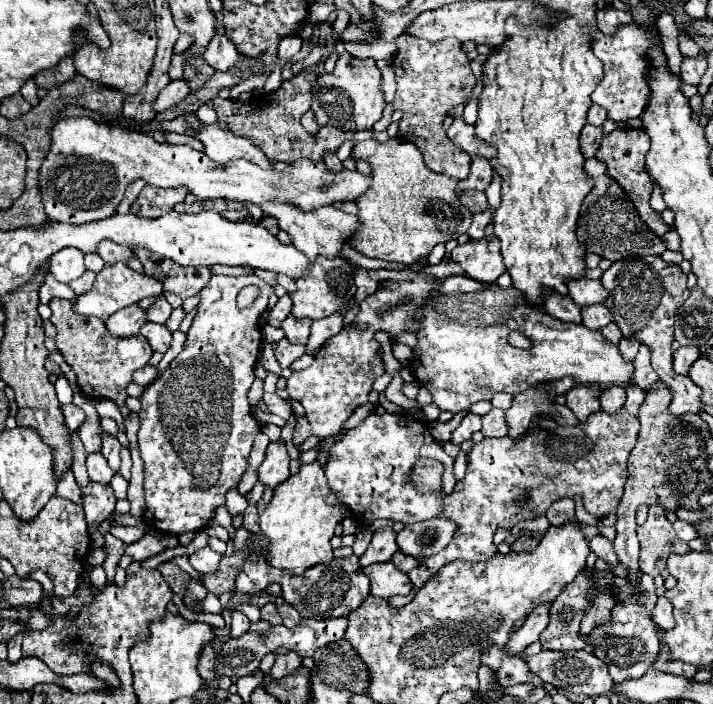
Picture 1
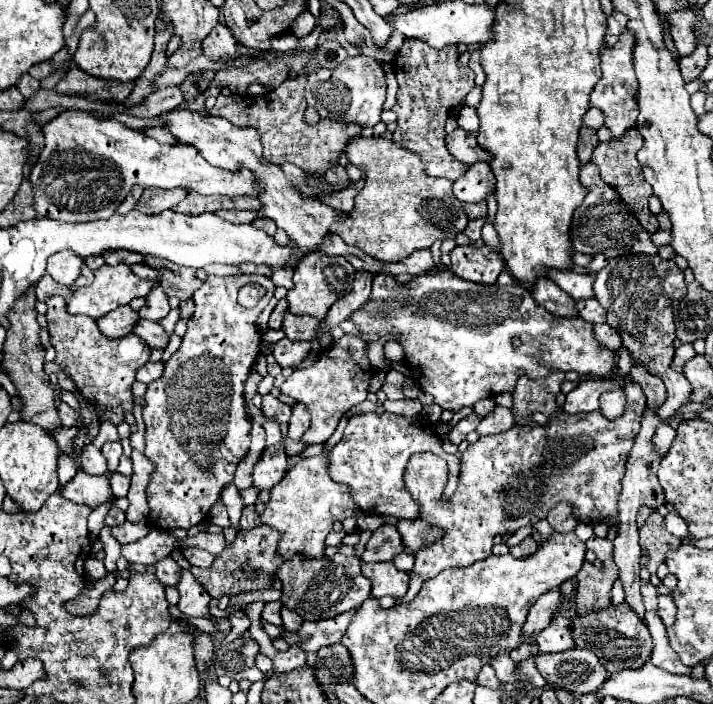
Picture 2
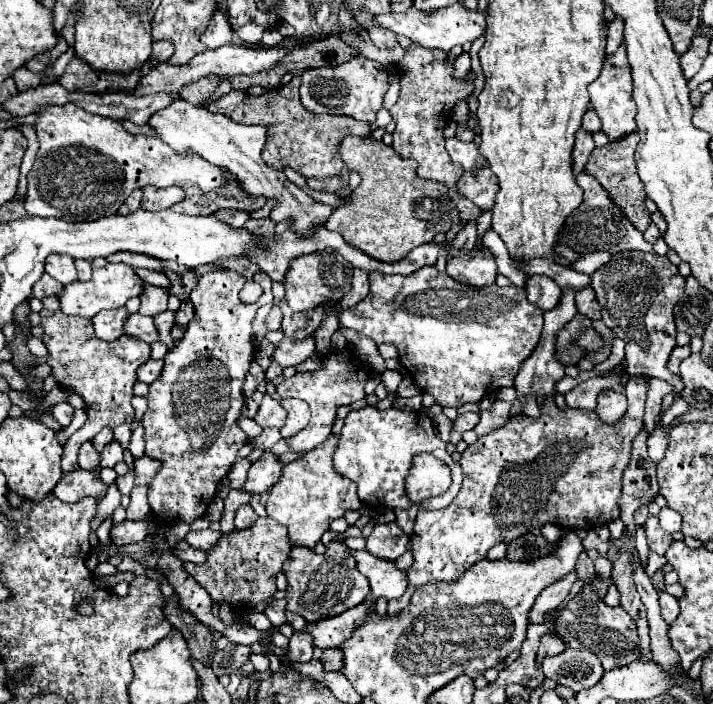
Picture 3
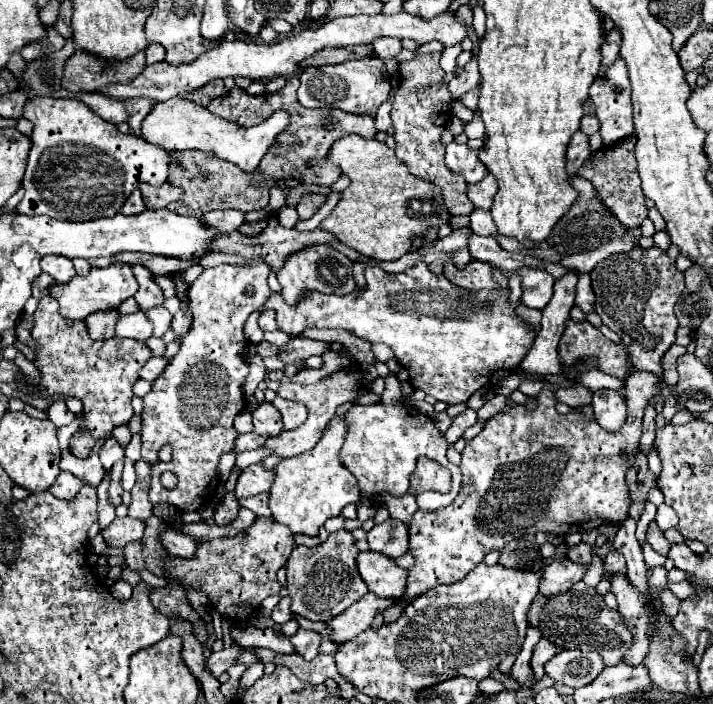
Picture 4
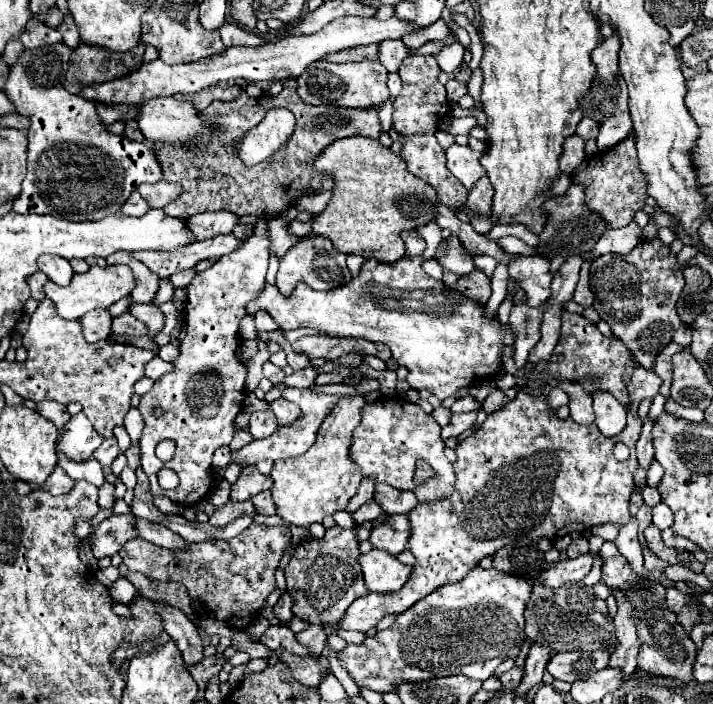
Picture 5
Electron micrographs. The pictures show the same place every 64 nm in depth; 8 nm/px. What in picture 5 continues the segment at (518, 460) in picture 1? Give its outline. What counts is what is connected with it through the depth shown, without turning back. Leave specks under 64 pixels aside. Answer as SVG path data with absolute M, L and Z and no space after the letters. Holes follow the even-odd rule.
M640 366L634 368L634 374L628 384L628 390L632 396L632 404L628 408L628 424L614 438L602 436L596 424L580 426L570 418L560 420L556 414L548 412L546 396L532 396L520 390L514 400L510 400L496 412L488 414L486 422L474 436L462 440L456 446L456 462L452 462L456 482L454 482L452 496L430 502L430 504L418 504L408 514L412 522L410 552L414 554L416 564L412 568L408 582L402 586L402 590L388 592L388 594L368 592L360 600L356 600L352 608L348 608L344 620L340 620L340 626L344 630L366 632L374 628L384 616L402 614L412 604L416 604L418 600L434 592L436 588L462 580L482 558L492 556L502 546L512 544L520 538L532 538L534 542L538 542L540 538L546 538L552 542L556 538L562 538L564 534L584 532L592 526L606 524L606 522L624 526L630 520L628 500L634 490L632 476L638 466L634 444L642 428L642 420L636 418L638 416L636 410L644 398L654 398L660 386L662 386L662 380L652 370L640 368ZM616 442L624 442L630 448L630 458L626 462L620 462L614 458L612 448Z

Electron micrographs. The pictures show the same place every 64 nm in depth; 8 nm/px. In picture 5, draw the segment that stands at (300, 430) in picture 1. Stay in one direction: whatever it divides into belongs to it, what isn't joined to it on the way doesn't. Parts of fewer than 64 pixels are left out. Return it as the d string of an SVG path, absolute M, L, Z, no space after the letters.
M278 398L274 402L270 402L272 412L276 414L276 420L280 424L290 424L292 420L296 420L296 416L300 416L300 408L292 402L288 402L286 398Z

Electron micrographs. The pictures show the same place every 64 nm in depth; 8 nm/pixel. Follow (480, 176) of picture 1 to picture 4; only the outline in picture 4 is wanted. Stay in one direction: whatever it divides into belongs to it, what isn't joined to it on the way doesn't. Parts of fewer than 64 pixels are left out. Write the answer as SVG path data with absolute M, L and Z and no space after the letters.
M486 174L478 184L468 186L468 198L474 204L474 208L488 210L492 206L494 194L496 194L496 180L492 180L492 174Z

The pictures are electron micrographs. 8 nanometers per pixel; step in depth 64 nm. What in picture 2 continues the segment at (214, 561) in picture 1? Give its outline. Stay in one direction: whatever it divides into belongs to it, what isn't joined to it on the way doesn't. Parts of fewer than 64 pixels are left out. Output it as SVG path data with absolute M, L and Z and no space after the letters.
M182 546L182 554L184 558L192 564L192 566L200 566L200 568L208 568L214 560L214 556L206 550L200 550L200 548L188 548L188 546Z

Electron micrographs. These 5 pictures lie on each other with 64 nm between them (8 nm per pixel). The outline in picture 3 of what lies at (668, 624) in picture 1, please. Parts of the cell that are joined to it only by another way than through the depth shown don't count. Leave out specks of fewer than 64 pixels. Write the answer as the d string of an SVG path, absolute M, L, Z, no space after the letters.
M668 592L660 594L660 608L662 608L662 618L668 624L676 620L676 616L678 616L678 600L672 594L668 594Z

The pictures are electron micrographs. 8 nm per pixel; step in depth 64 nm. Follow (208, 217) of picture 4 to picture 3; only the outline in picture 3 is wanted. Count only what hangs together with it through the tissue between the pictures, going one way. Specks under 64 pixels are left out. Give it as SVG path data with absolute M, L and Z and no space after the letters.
M218 210L214 213L214 216L223 222L226 222L228 226L232 228L242 228L244 222L250 218L248 212L242 212L242 210Z

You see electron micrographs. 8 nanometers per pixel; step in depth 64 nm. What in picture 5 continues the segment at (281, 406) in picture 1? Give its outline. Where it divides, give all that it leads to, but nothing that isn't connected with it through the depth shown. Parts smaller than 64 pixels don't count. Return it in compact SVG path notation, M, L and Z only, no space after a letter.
M266 410L266 412L256 412L250 416L250 424L248 424L248 434L252 438L266 438L270 436L274 430L278 428L278 422L272 414L272 410Z

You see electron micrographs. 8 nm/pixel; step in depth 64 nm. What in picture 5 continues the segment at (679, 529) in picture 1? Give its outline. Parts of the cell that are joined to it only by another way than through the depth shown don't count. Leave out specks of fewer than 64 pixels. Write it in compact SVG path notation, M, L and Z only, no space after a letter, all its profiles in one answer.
M660 502L652 508L652 524L660 530L666 530L672 526L672 510L664 502Z

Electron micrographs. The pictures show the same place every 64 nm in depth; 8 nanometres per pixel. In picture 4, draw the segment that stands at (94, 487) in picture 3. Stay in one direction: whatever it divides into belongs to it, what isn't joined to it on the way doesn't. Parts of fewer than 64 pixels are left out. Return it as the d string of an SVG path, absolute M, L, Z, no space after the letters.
M60 472L58 478L56 478L56 482L48 488L48 492L54 494L56 498L66 498L66 500L68 500L68 498L74 498L76 492L78 492L84 484L86 484L84 480L72 476L70 472Z

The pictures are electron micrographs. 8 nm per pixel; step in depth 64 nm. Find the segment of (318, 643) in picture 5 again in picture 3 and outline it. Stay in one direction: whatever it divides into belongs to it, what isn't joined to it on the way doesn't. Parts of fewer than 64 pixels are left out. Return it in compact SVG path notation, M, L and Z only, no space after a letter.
M294 632L288 644L288 656L294 662L308 662L314 656L312 636L308 632Z

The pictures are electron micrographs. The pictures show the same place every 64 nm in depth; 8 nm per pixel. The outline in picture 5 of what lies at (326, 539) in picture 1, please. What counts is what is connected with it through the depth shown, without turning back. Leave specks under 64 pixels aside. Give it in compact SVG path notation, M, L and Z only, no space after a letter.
M364 394L340 396L338 404L324 418L312 448L298 458L274 462L274 468L270 472L270 478L274 480L272 498L276 502L276 514L280 518L284 518L290 524L308 528L314 522L322 522L324 516L330 516L338 510L346 510L362 478L360 466L350 456L350 444L352 434L362 420L362 408L366 404L368 402Z

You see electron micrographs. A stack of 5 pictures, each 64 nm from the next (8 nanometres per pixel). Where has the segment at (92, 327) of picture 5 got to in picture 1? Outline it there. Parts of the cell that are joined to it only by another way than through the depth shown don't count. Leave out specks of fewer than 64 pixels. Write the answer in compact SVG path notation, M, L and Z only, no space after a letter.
M128 306L120 312L114 312L104 324L112 336L134 336L140 330L140 324L148 322L140 306Z

